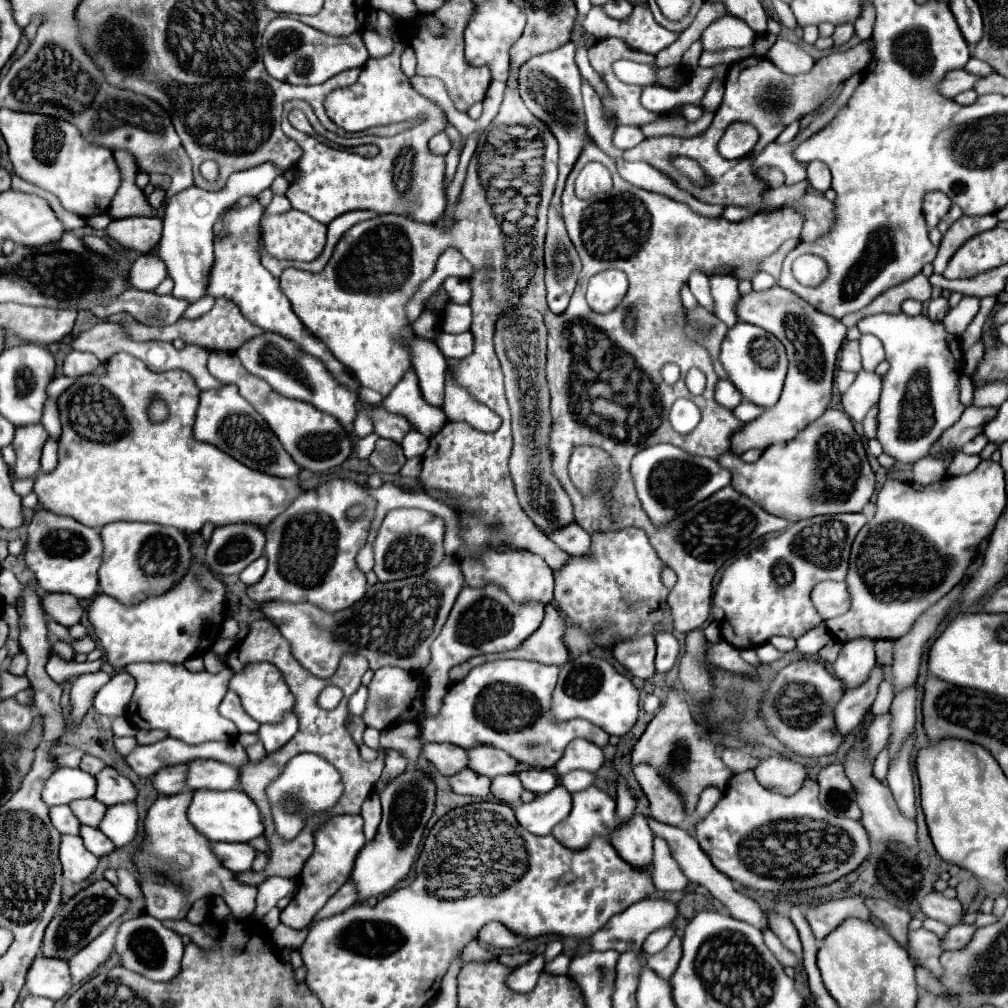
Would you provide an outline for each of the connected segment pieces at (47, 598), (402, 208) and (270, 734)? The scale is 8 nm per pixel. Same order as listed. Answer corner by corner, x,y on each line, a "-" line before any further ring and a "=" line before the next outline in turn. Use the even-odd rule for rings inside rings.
44,593
42,607
56,623
64,627
72,627
80,623
84,615
84,609
80,607
78,599
68,593
=
292,99
284,103
282,113
282,131
294,139
300,149
302,157
296,163
298,169
298,181
294,181
286,193
286,197
292,203
292,209
298,209
312,219
328,225
336,217
348,213
348,211
376,211
378,215
406,215
414,221
422,223
436,223
446,207
446,187
444,187
444,169
446,169
446,155
432,155
428,149
430,137
442,133
448,125
448,119
436,103
428,99
428,103
420,103
420,111
416,111
416,117
424,117
424,123
412,127
410,131
402,131
394,137
374,137
374,135
362,135
362,137
350,137
346,147
362,145
362,143
374,143
380,147
380,153
372,159
364,159
358,153
328,147
314,137
300,133
288,123
288,113
292,109
302,109
316,129
318,135
334,135
328,129
322,127
318,117
314,115
312,107
306,101
-
388,143
404,143
400,151
388,151
=
288,715
282,723
278,725
262,725
258,731
258,737
264,745
264,749
268,753
278,751
280,747
284,747
284,743
288,743
298,731
298,719
296,715

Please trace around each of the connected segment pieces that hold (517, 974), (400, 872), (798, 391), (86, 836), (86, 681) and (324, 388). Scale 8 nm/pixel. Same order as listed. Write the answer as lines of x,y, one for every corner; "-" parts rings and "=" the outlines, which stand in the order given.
536,955
530,963
514,969
508,979
506,979
506,985
514,991
520,991
520,993
528,993
534,989
540,973
542,973
542,967
544,967
544,957
542,955
=
416,767
414,771
404,771
402,775
388,781
378,797
382,803
382,823
378,827
378,835
364,845
352,871
352,879
360,893
360,903
364,903
366,897
384,895
410,871
422,841
424,827
434,813
436,785
428,773
=
772,287
766,291
752,291
750,295
742,295
738,301
738,317
740,321
748,321
750,325
758,325
772,333
780,343
786,347
790,367
784,383
784,391
780,401
766,409
762,417
758,417
752,423
746,423
742,431
738,431
732,437
732,451
744,453
748,449
760,449
782,441
790,441
796,437
798,431
802,431
808,423
816,421
830,403
832,395
832,377
834,377
834,365
838,351
846,339
846,327
820,311
812,311
812,305
802,301
798,295
794,295
788,289
=
82,825
80,827
80,837
84,839
86,849
90,853
94,853
96,857
104,857
104,855
108,855
108,853
112,853
116,849
116,845
100,829
94,829
94,827
=
104,671
78,675
74,679
74,685
72,685
72,691
70,691
70,701
72,701
72,707
74,707
72,719
70,719
72,729
76,729
82,715
88,711
88,707
92,707
92,699
96,697
96,691
100,691
100,687
104,687
108,681
110,681
110,675
104,673
=
264,331
262,335
248,339
248,343
244,343
244,347
236,351
236,355
240,357
246,371
270,383
270,387
280,395
312,403
316,409
334,415
356,441
356,435
352,431
352,421
358,411
358,395
346,385
338,383
320,359
316,359
314,355
306,355
296,343
270,331

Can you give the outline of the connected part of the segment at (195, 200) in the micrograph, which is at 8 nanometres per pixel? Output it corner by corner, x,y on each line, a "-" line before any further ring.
262,163
240,173
232,173
226,187
222,191
206,191
198,187
188,187
172,195
166,203
164,217
164,233
158,247
158,257
164,259
168,267
168,275
174,281
172,295
176,299
184,299
188,303
196,303
206,297
206,287
210,279
210,269
214,263
214,235
212,225
222,215
224,209
232,207
240,197
250,195
258,197
264,189
272,185
272,181
282,175
282,171
274,163

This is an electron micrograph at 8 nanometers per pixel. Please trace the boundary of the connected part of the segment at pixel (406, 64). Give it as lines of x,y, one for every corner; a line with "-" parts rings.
406,47
406,49
402,51
402,71
404,71
408,77
412,77
412,75
414,75
414,65
416,65
414,51
412,51
412,47

